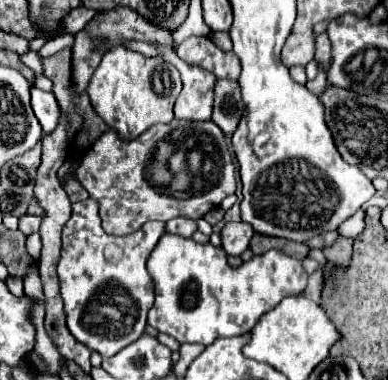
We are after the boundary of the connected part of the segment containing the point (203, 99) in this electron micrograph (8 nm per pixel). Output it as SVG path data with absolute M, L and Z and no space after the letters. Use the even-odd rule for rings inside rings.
M161 45L153 47L165 61L173 63L179 69L183 79L183 91L175 103L175 117L187 121L209 121L213 109L213 73L203 71L195 65L187 65L177 57L173 49L161 49Z

